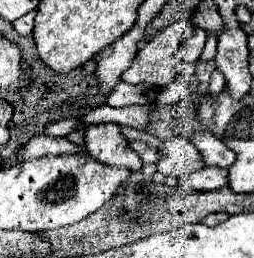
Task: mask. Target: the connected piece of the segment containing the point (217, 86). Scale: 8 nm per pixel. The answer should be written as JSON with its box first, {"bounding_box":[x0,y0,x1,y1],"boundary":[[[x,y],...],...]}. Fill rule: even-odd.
{"bounding_box":[208,68,226,96],"boundary":[[[216,68],[214,72],[212,72],[212,78],[210,78],[210,88],[208,88],[208,92],[212,94],[212,96],[216,96],[216,94],[220,94],[222,90],[224,90],[224,86],[226,86],[226,82],[224,82],[224,76],[220,74],[220,70]]]}

